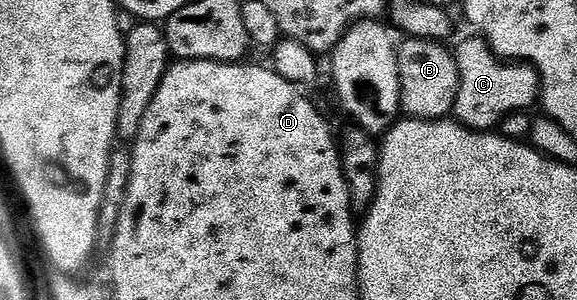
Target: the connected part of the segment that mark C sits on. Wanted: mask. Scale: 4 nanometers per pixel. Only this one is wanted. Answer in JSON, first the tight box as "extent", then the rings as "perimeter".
{"extent":[453,36,541,131],"perimeter":[[[470,36],[453,49],[459,72],[459,90],[453,117],[466,129],[495,131],[511,113],[534,110],[534,105],[536,108],[541,97],[539,73],[532,65],[498,57],[482,37]]]}

